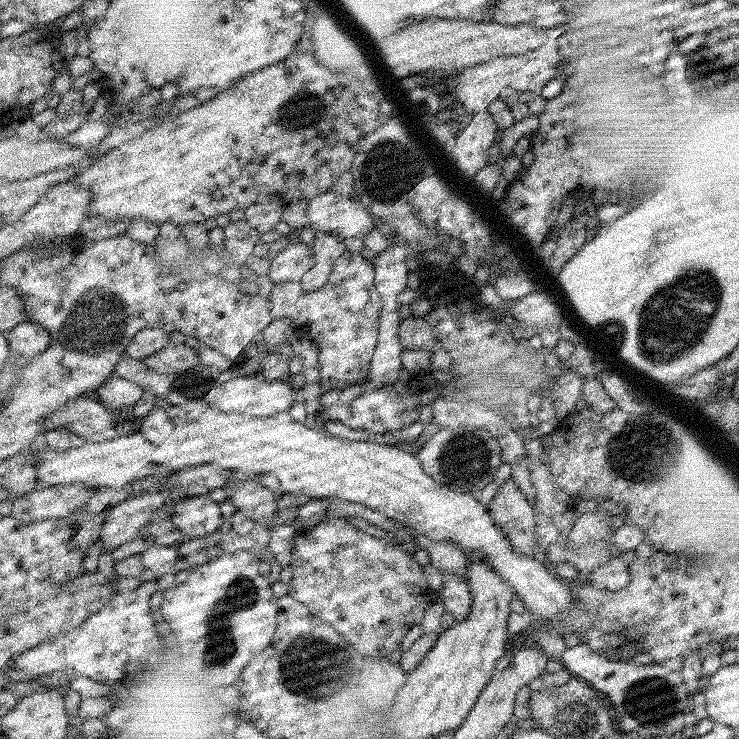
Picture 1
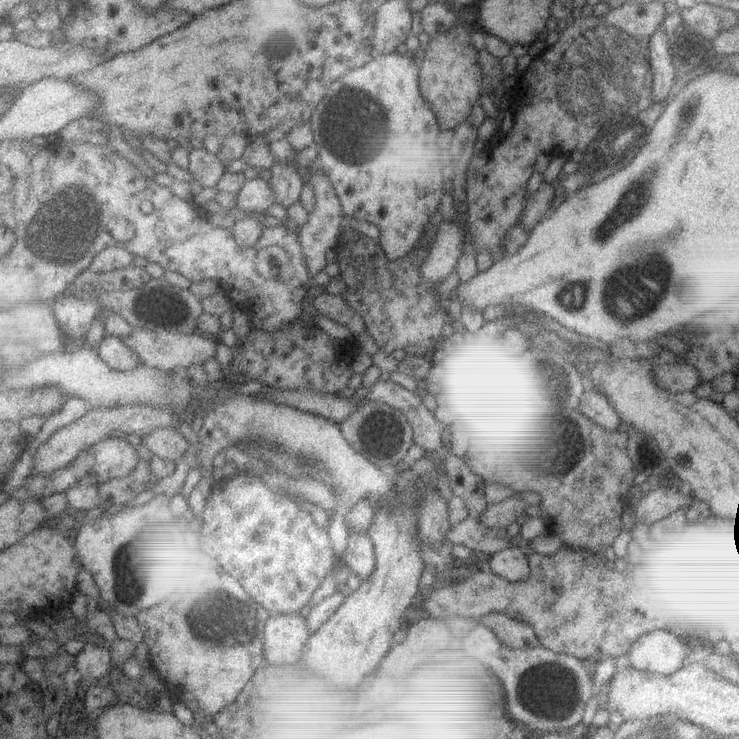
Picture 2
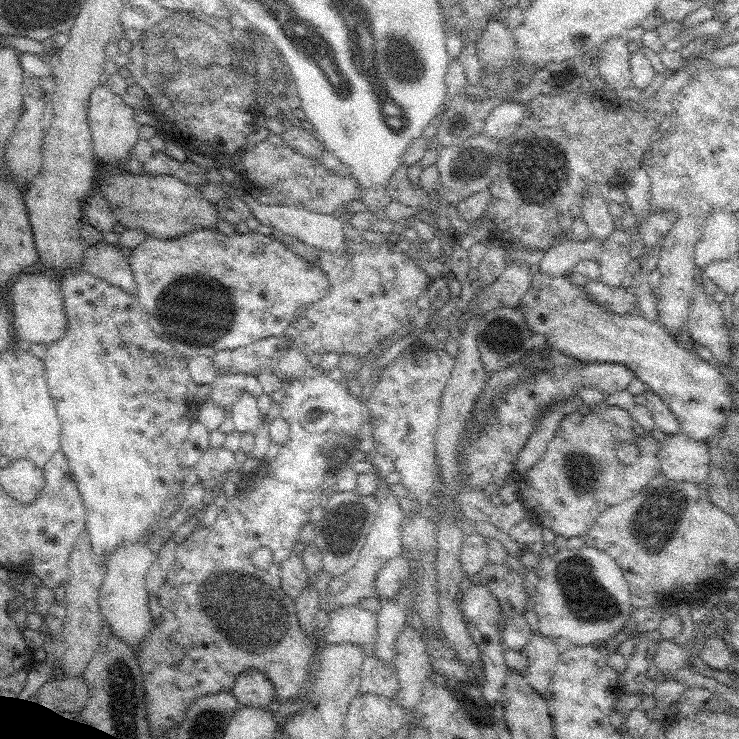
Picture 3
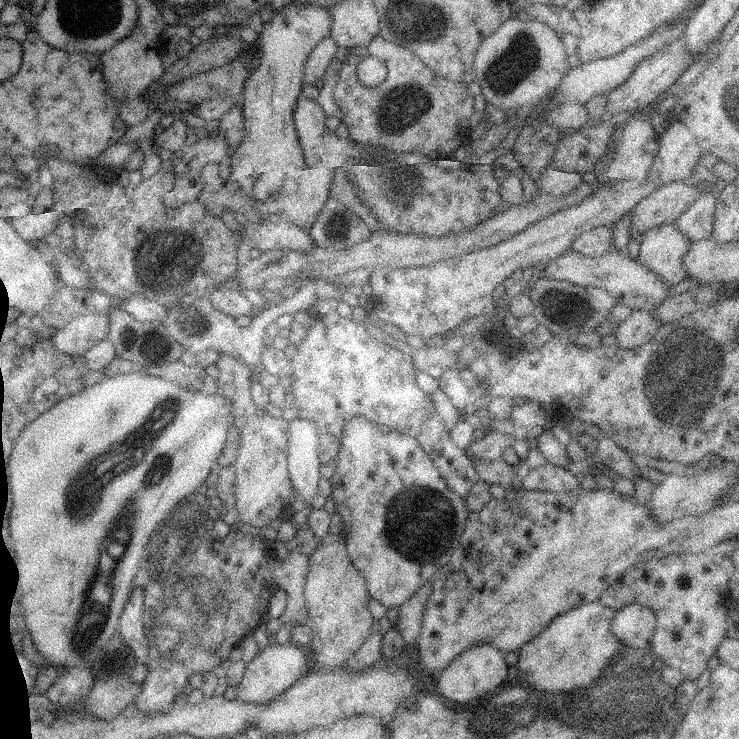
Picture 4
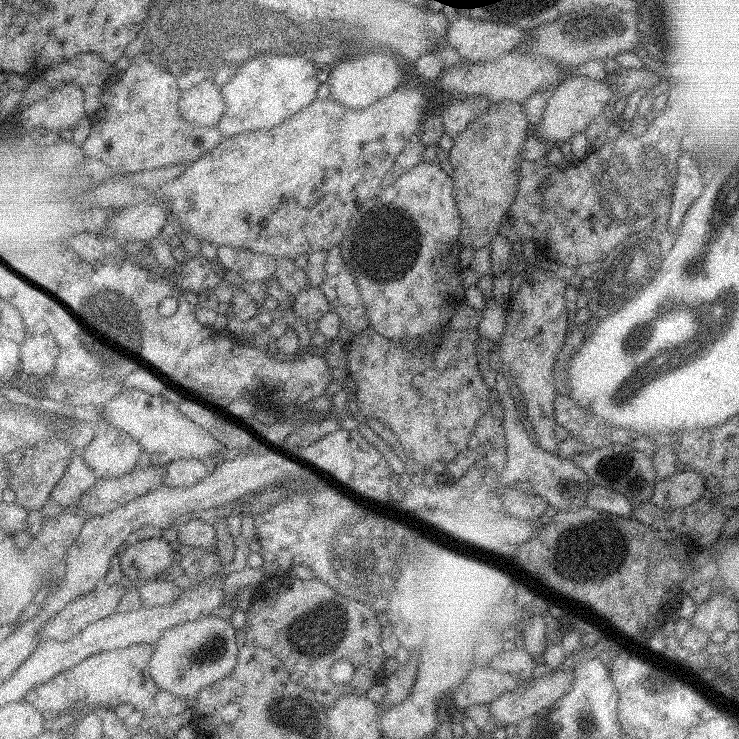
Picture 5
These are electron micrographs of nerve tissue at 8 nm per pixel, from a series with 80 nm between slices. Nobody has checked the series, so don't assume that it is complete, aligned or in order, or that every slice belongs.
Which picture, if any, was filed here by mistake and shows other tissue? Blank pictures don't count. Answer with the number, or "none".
none

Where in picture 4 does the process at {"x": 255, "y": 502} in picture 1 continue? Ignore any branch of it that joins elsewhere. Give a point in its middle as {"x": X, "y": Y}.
{"x": 556, "y": 181}

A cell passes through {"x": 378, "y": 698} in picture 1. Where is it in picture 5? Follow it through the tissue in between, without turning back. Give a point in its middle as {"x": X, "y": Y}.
{"x": 354, "y": 721}

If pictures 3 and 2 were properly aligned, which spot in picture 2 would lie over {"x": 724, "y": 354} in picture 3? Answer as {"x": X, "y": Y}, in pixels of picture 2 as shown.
{"x": 399, "y": 655}

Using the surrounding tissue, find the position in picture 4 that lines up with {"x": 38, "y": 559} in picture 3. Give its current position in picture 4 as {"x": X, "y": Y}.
{"x": 710, "y": 582}

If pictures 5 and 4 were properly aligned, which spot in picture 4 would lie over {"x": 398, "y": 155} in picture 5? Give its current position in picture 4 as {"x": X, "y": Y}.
{"x": 423, "y": 613}

